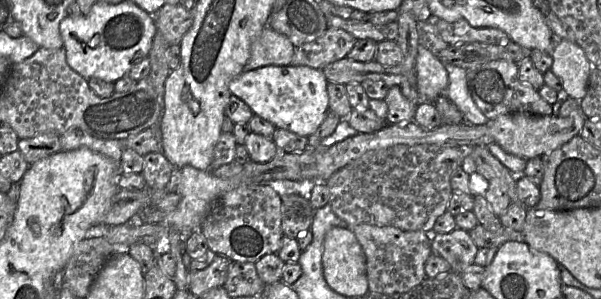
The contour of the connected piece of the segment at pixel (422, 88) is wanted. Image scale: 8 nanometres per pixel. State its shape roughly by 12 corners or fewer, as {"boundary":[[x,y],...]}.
{"boundary":[[421,44],[415,75],[421,101],[448,86],[445,64]]}

